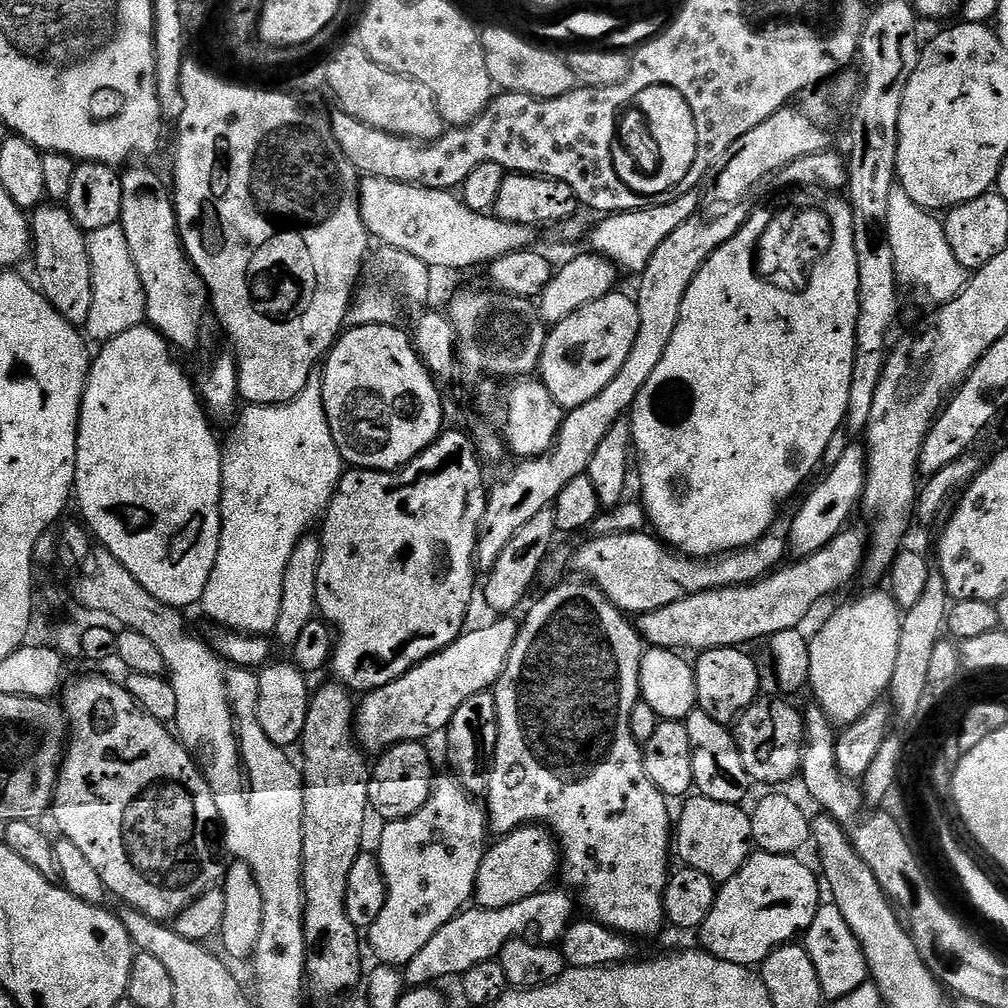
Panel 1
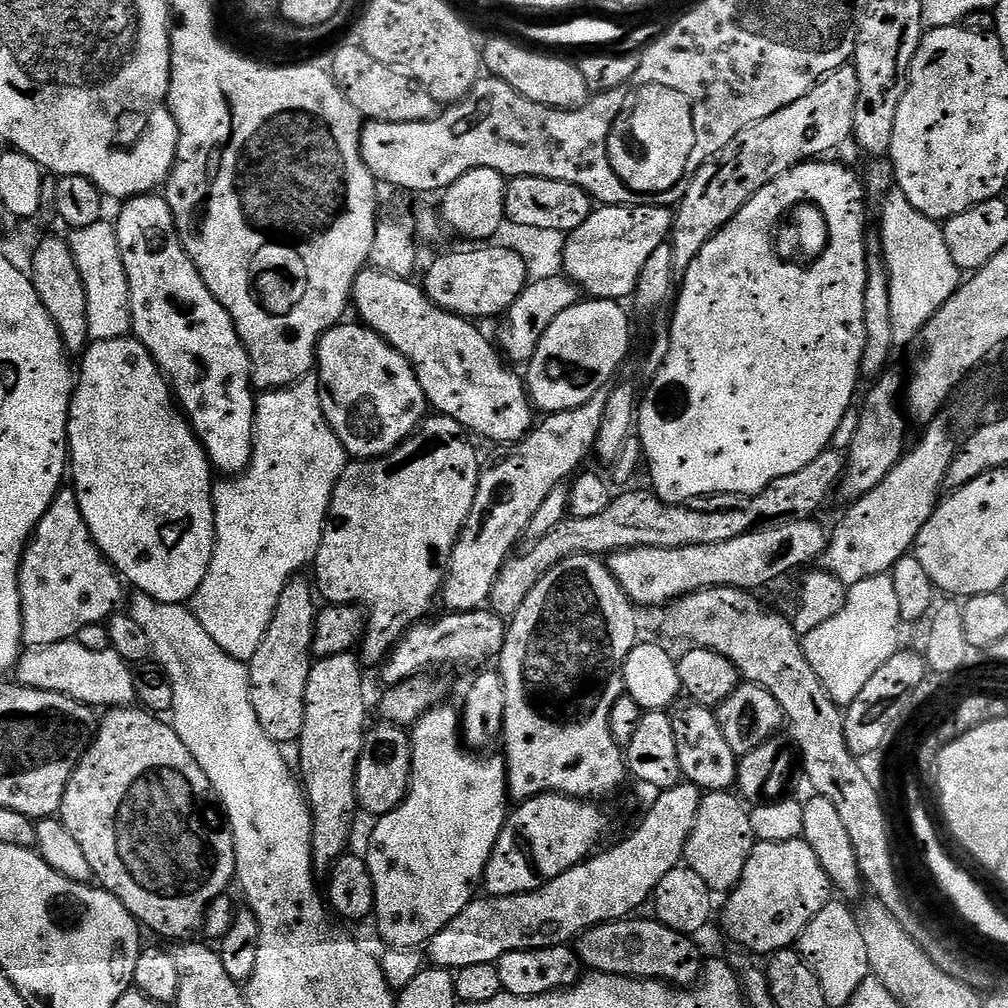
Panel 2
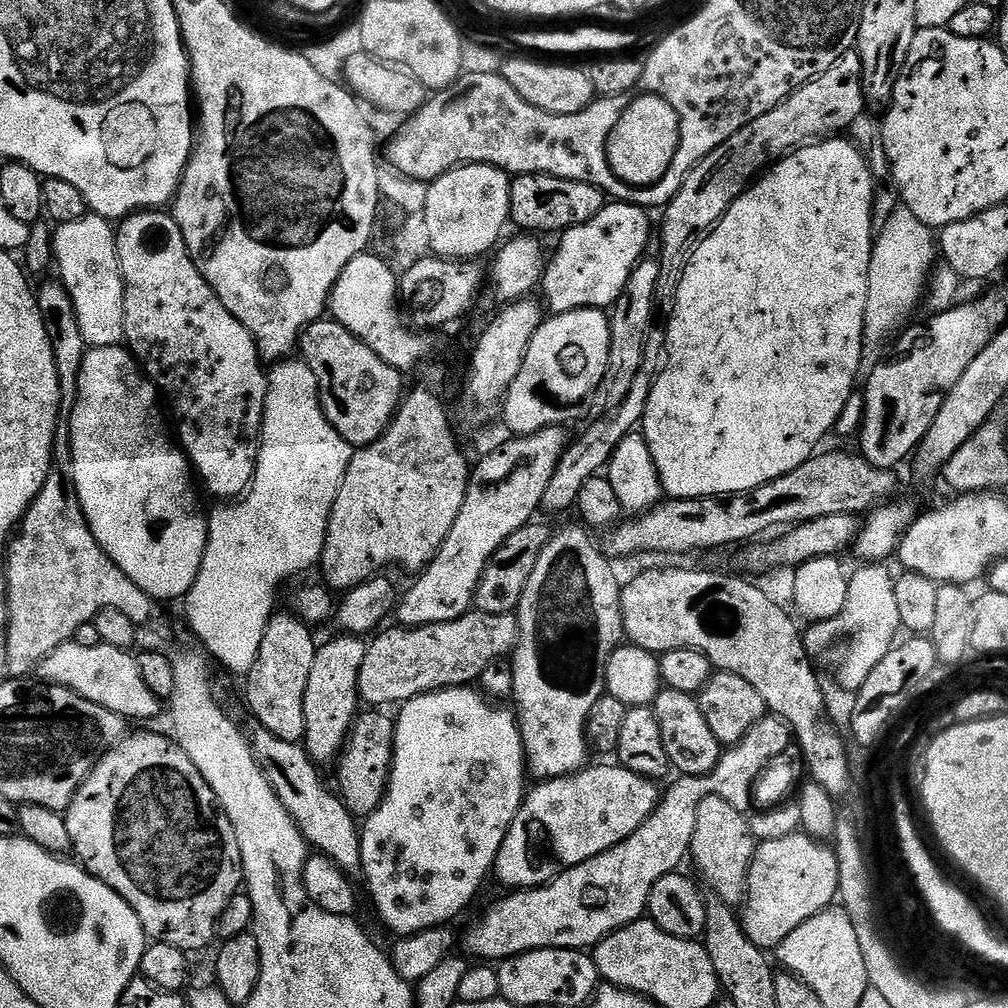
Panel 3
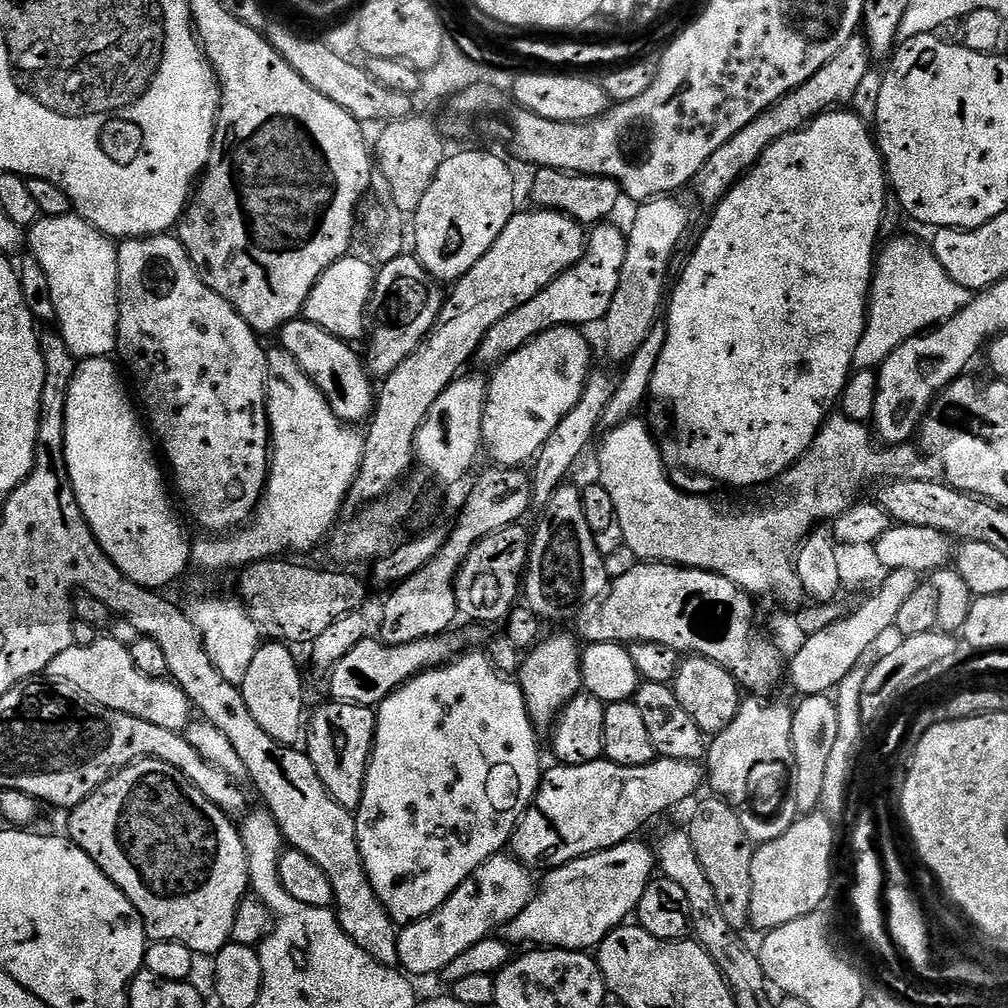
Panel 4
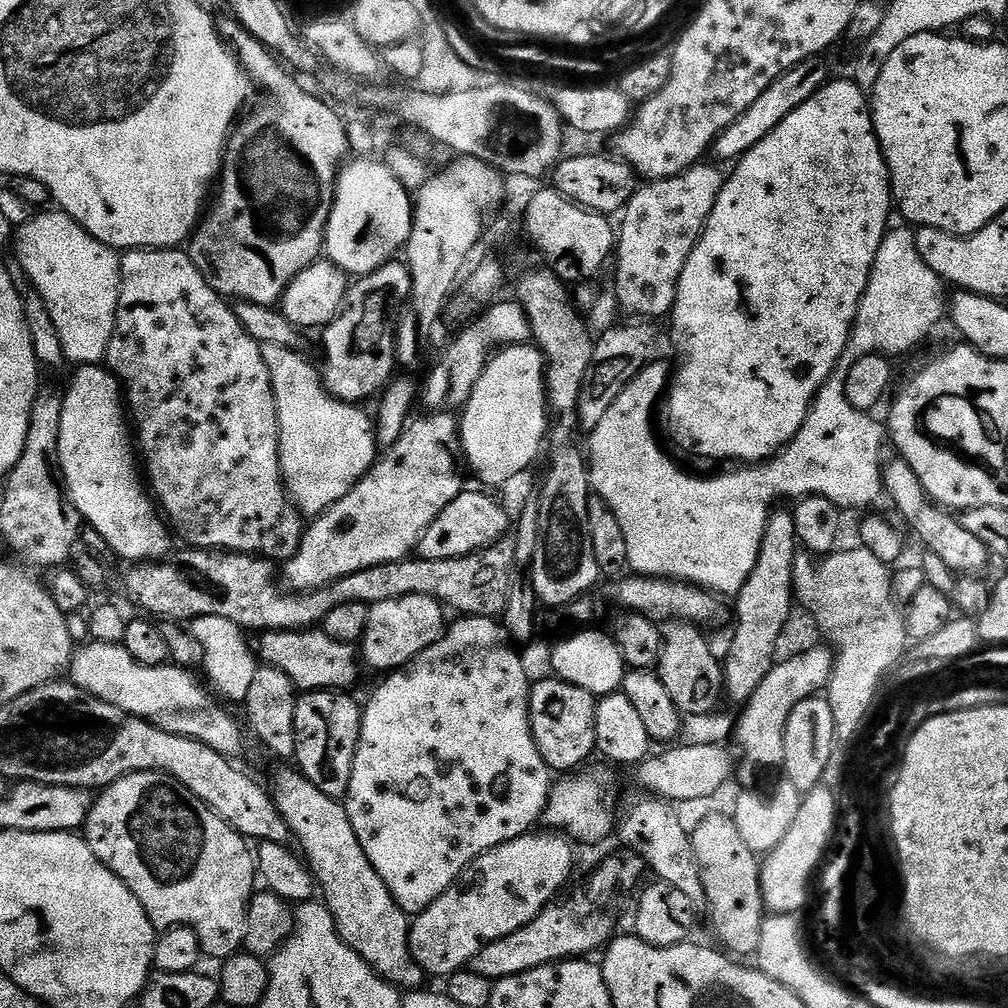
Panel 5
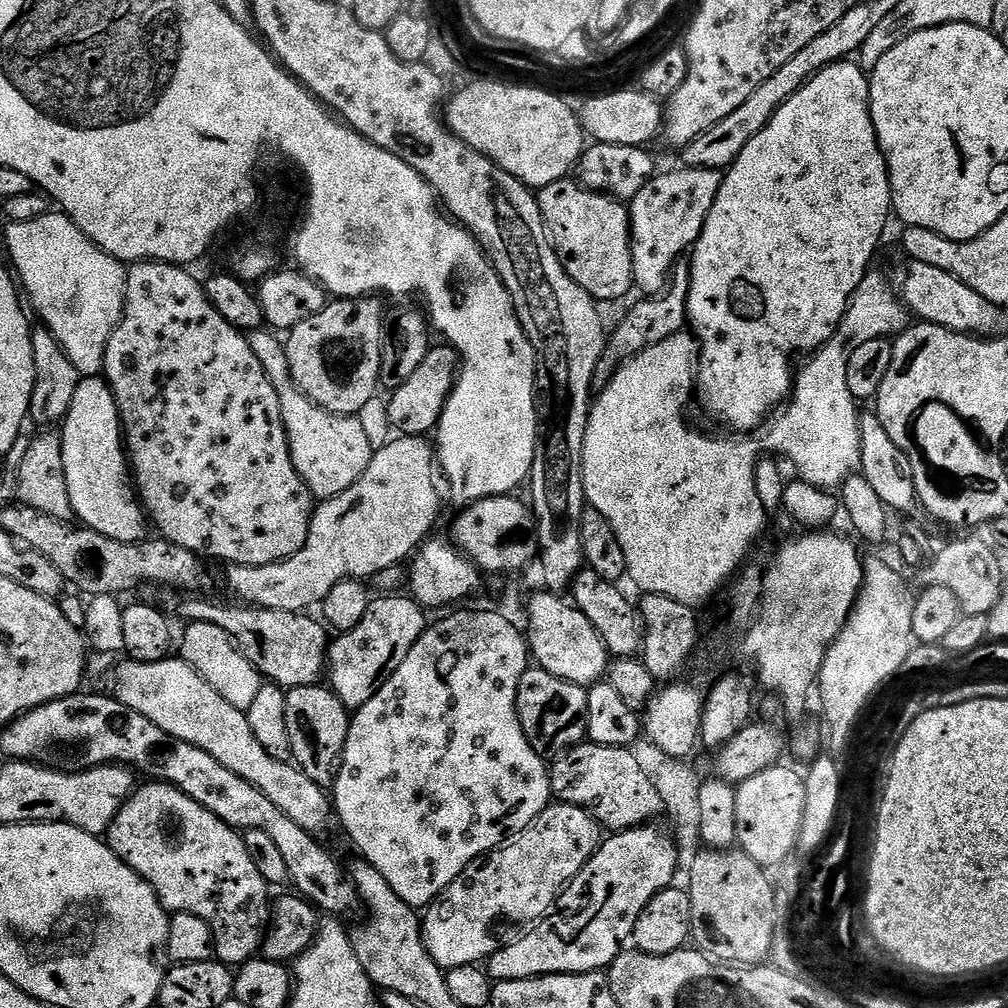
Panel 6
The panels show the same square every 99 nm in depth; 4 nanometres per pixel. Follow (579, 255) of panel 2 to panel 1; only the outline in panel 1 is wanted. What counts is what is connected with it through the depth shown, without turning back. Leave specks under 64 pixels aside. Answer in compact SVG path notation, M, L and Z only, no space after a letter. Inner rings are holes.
M699 191L687 192L674 198L674 202L655 204L633 212L614 212L605 215L601 219L604 221L592 232L591 251L611 260L617 269L624 271L625 268L633 274L643 272L646 262L650 262L650 254L654 254L654 250L658 250L658 246L662 246L662 242L666 242L666 238L670 238L670 234L674 234L678 226L682 226L699 213L696 211L700 208L700 196Z

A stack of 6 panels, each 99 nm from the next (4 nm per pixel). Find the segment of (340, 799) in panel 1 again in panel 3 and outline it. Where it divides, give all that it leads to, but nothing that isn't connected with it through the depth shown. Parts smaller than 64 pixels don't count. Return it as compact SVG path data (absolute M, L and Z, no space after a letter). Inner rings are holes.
M336 634L333 640L325 644L323 641L316 649L314 666L310 666L310 682L306 682L306 730L302 743L317 766L337 763L344 741L352 730L352 721L362 704L357 683L365 647L365 641L359 636Z

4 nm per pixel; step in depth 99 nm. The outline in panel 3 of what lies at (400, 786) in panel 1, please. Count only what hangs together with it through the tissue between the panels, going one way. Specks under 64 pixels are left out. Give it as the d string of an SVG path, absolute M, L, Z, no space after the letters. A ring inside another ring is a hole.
M384 710L361 711L352 721L352 730L344 741L343 749L335 765L338 795L353 817L366 818L378 810L388 789L388 779L392 773L394 754L394 734L396 725L393 717Z

